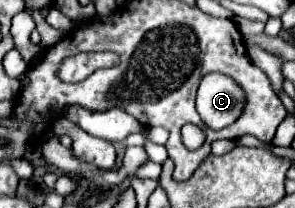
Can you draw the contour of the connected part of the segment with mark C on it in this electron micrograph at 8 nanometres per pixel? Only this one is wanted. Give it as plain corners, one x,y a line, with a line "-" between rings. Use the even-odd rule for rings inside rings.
208,73
198,87
198,113
210,129
224,129
234,123
246,105
244,89
222,73

